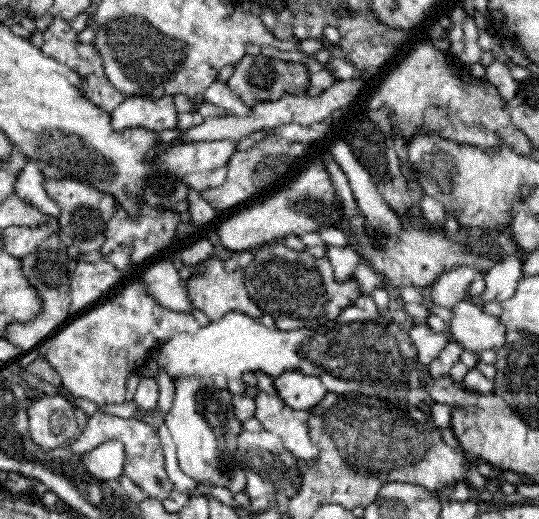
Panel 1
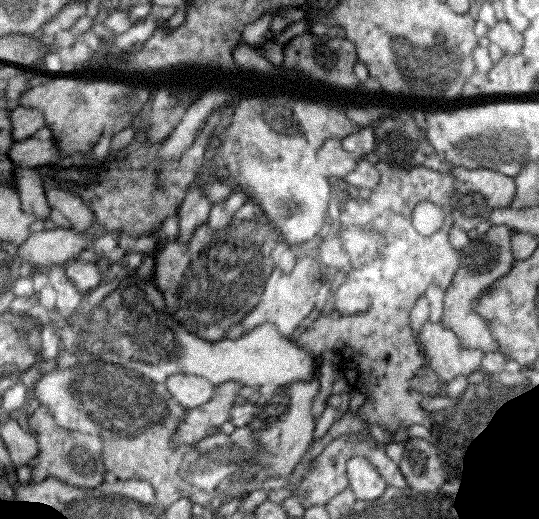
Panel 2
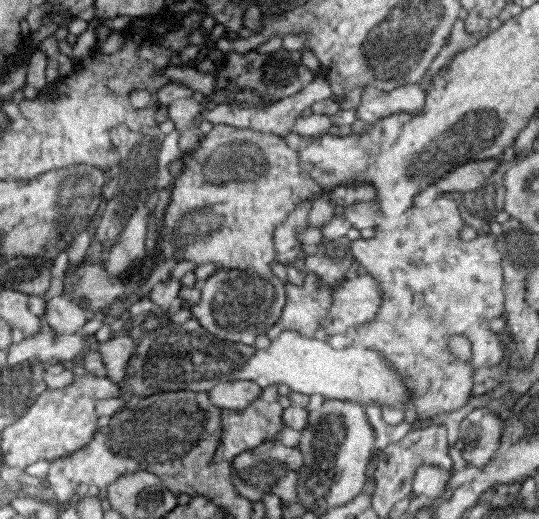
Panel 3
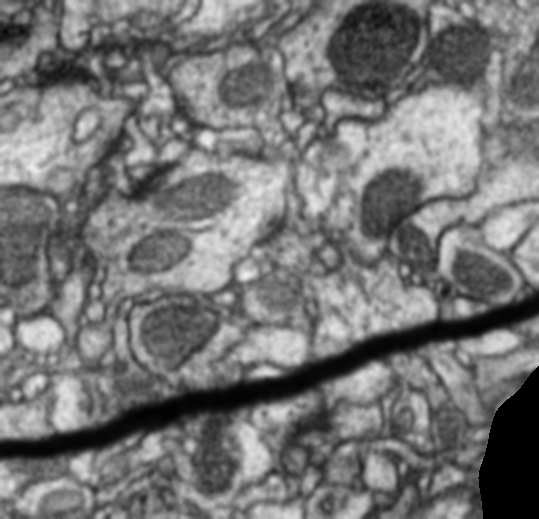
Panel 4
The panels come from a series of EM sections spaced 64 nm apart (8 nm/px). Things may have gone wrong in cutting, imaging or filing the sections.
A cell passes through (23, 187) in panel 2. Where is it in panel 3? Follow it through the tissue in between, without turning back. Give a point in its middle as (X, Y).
(12, 308)

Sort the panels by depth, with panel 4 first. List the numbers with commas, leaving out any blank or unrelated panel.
4, 3, 1, 2

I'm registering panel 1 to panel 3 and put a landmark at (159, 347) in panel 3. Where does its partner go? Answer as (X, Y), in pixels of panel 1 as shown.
(381, 339)

